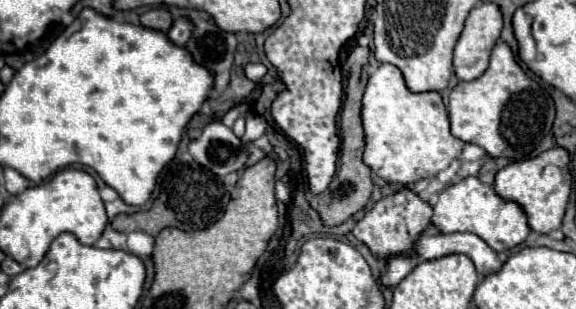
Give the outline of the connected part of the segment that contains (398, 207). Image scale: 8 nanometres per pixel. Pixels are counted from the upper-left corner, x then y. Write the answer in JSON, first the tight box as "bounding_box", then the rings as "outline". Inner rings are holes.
{"bounding_box":[353,191,433,263],"outline":[[[397,191],[373,203],[373,207],[359,219],[353,227],[353,235],[369,247],[369,251],[381,261],[387,263],[395,255],[415,255],[415,241],[431,225],[433,207],[423,201],[415,191]]]}

